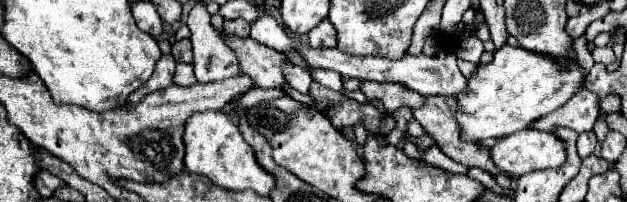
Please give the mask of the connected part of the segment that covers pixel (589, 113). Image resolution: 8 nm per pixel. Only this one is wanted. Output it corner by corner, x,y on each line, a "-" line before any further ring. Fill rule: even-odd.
581,89
567,101
567,105
561,105
555,113
549,113
547,117
541,117
531,127
541,131
551,131
553,127
569,127
577,133
591,131
593,123
599,115
599,97
595,93
589,93
587,89

